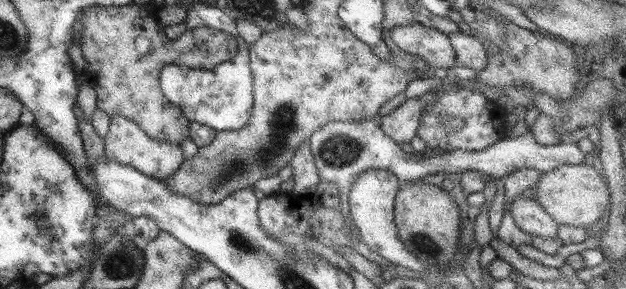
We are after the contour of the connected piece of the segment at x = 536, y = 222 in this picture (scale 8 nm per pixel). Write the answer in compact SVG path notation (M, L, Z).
M519 196L506 206L515 225L530 236L555 238L558 236L558 224L555 223L535 200Z

